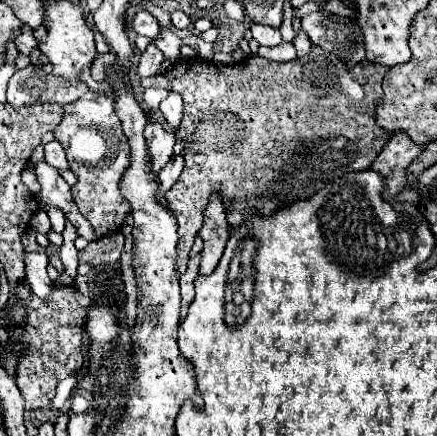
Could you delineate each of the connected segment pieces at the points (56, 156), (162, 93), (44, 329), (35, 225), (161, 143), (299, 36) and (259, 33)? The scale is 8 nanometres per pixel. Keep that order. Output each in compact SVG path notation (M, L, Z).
M57 139L45 145L45 161L49 165L53 165L55 169L59 169L59 171L67 171L69 169L69 161L65 157L65 149Z
M149 87L149 89L145 89L145 93L143 93L143 101L145 101L145 109L157 109L159 107L159 103L167 97L169 93L167 93L167 89L155 89L155 87Z
M55 287L49 299L31 297L25 303L25 341L29 343L29 357L25 357L17 367L17 387L25 399L27 409L49 407L57 383L71 375L77 375L83 367L83 323L87 309L91 305L91 297L79 293L77 287Z
M39 210L30 221L30 229L35 233L48 233L48 223L50 223L47 212Z
M149 121L145 127L145 139L149 143L149 153L153 155L153 173L157 173L173 157L175 135L169 133L159 121Z
M297 31L297 33L295 33L293 45L295 45L295 49L297 49L297 57L307 55L307 53L309 53L309 49L311 49L311 41L309 41L309 37L305 37L305 33L303 33L303 31Z
M251 25L251 33L255 37L255 41L259 45L267 45L267 47L275 47L281 43L281 33L279 29L273 29L273 27L267 27L267 25Z

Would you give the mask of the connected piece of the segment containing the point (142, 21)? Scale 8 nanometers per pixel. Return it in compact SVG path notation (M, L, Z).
M139 11L133 17L133 29L135 29L137 35L145 35L145 37L155 39L157 33L159 33L159 23L149 11Z

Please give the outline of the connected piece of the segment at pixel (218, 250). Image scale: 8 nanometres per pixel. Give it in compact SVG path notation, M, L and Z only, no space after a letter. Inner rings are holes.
M211 193L211 197L209 197L207 209L205 209L205 223L203 223L199 235L205 241L203 253L201 253L199 275L207 275L207 273L215 271L215 267L223 255L225 243L229 239L227 209L225 209L219 193Z

